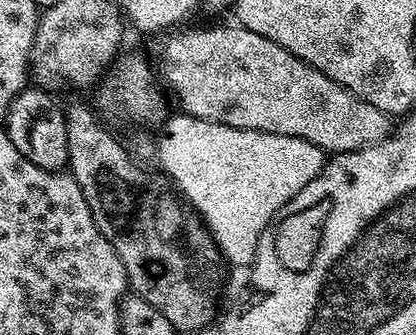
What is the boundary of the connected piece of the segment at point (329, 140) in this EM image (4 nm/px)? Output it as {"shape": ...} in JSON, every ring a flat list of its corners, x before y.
{"shape":[[237,24,206,26,203,30,182,29,184,28,175,29,163,37,167,38,162,42,162,70,160,66,161,81,170,85,169,93,172,98,174,93,179,106,177,109,181,113,236,129,300,137,331,155,363,150,366,146,390,137,391,115,380,112,380,108,372,108,372,104,360,100,355,94,336,84,336,80,324,76,324,72,312,68,271,38,256,36,256,32]]}

